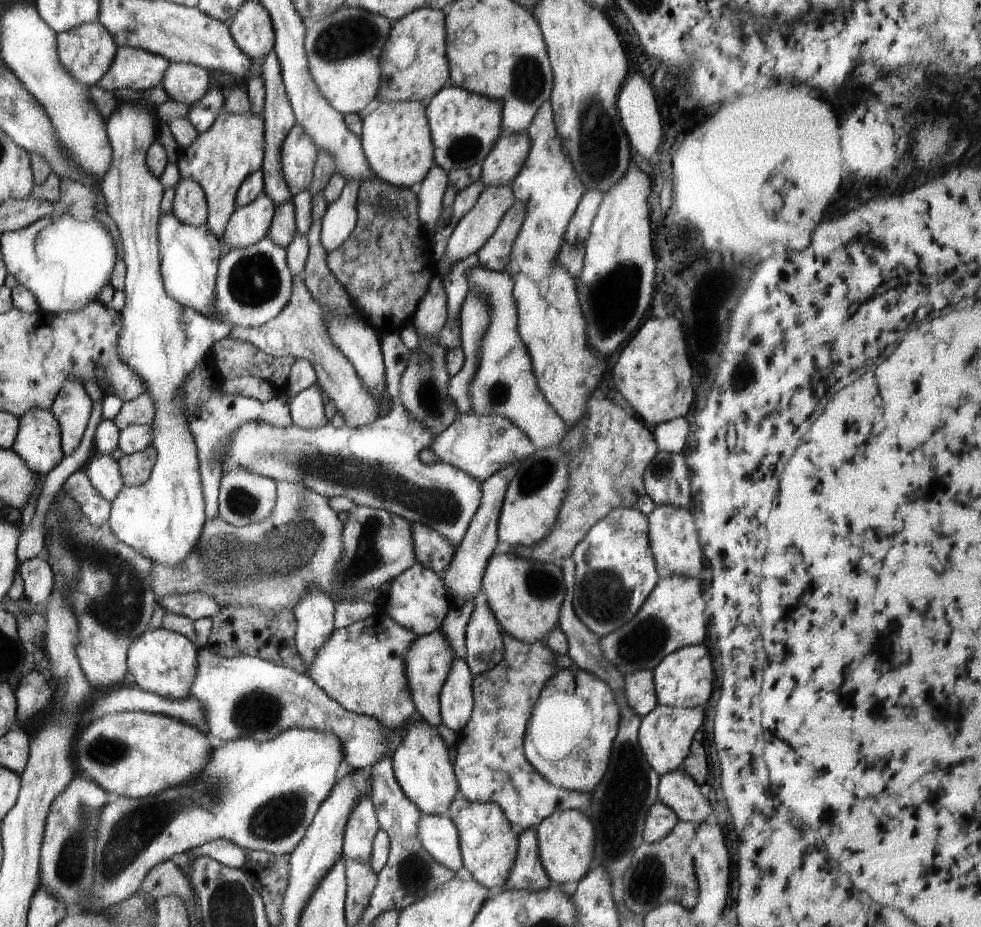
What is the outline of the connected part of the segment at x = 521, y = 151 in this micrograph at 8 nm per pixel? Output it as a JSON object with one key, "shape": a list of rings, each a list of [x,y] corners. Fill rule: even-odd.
{"shape":[[[526,132],[499,136],[492,152],[481,165],[480,180],[485,186],[504,186],[520,174],[530,154],[530,138]]]}

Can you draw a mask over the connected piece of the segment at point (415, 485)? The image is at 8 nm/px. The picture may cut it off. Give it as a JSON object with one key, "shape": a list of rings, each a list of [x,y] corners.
{"shape":[[[399,331],[391,332],[382,338],[381,349],[385,362],[386,391],[391,402],[388,416],[378,417],[372,424],[358,428],[348,425],[335,428],[331,424],[325,424],[320,428],[302,428],[294,424],[280,427],[260,420],[250,420],[242,424],[234,434],[230,434],[230,444],[222,458],[222,474],[234,468],[244,468],[252,474],[264,476],[274,482],[304,484],[306,488],[329,499],[346,497],[354,504],[384,509],[405,518],[410,523],[416,521],[425,524],[442,538],[458,546],[482,502],[482,484],[448,462],[438,460],[430,465],[420,460],[418,446],[410,442],[410,430],[426,430],[426,426],[412,418],[400,400],[400,380],[408,366],[409,350],[402,342]]]}

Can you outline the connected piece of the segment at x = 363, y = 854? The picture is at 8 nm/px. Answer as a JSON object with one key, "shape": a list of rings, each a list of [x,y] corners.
{"shape":[[[362,796],[352,808],[343,836],[343,856],[371,864],[373,840],[379,829],[379,822],[369,796]]]}

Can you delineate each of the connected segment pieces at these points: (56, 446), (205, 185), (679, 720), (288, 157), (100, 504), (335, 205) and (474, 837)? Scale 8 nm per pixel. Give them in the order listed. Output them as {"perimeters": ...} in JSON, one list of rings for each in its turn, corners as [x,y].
{"perimeters":[[[[28,410],[19,418],[13,451],[28,463],[41,479],[63,461],[62,431],[51,410]]],[[[225,110],[220,111],[214,124],[206,132],[199,134],[192,141],[190,148],[181,151],[179,159],[175,162],[180,174],[184,178],[192,178],[198,182],[206,195],[208,206],[208,230],[222,240],[226,225],[236,208],[236,196],[240,185],[250,174],[261,168],[264,158],[264,116],[252,114],[250,110],[246,114],[230,114]]],[[[656,705],[656,708],[641,719],[638,731],[638,740],[644,756],[650,766],[662,776],[666,772],[680,769],[690,754],[690,747],[694,739],[700,737],[704,725],[704,712],[702,707],[682,708],[678,706]]],[[[294,125],[284,138],[280,152],[282,174],[292,196],[309,190],[318,153],[318,146],[310,140],[302,126]]],[[[84,468],[77,470],[66,479],[63,490],[74,498],[74,502],[80,506],[80,510],[84,516],[87,516],[92,526],[98,528],[109,520],[111,503],[94,490]]],[[[347,182],[342,194],[331,202],[321,218],[321,242],[327,252],[338,250],[356,228],[358,182]]],[[[458,795],[452,802],[447,817],[458,830],[463,858],[462,870],[484,888],[502,888],[510,878],[512,866],[516,862],[519,841],[518,831],[504,816],[502,809],[496,803],[470,802]]]]}

